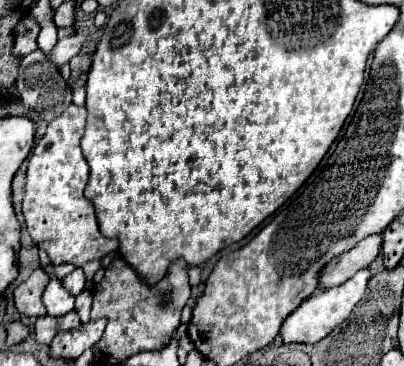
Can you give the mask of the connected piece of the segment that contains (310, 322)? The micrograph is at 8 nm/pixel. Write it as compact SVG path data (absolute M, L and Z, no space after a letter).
M360 269L354 277L350 277L346 283L332 287L332 289L320 289L316 295L310 295L306 301L300 303L300 307L290 313L280 329L284 343L318 343L322 337L326 337L336 325L340 325L356 307L356 303L366 295L366 287L372 273L370 269Z

